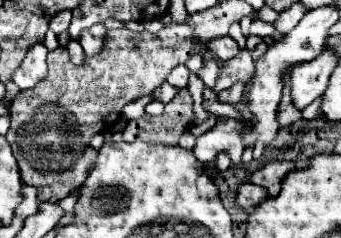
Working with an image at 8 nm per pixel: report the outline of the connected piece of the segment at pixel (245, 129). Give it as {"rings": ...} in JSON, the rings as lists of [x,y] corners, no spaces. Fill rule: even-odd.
{"rings":[[[230,118],[217,121],[210,131],[196,139],[193,153],[198,161],[204,164],[214,161],[219,152],[228,153],[232,163],[240,163],[244,141],[250,135],[252,135],[252,127],[246,123]]]}

